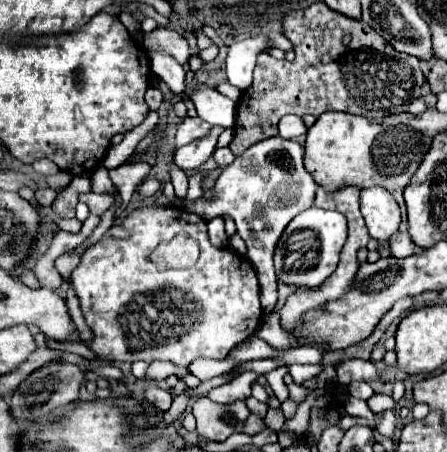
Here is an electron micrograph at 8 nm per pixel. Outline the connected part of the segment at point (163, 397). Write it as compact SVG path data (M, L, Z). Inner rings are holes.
M148 384L148 386L146 386L144 398L146 398L148 402L156 404L156 406L162 408L162 410L168 410L168 408L170 408L170 402L172 402L170 392L164 390L164 388L160 388L160 386L156 386L156 384Z

